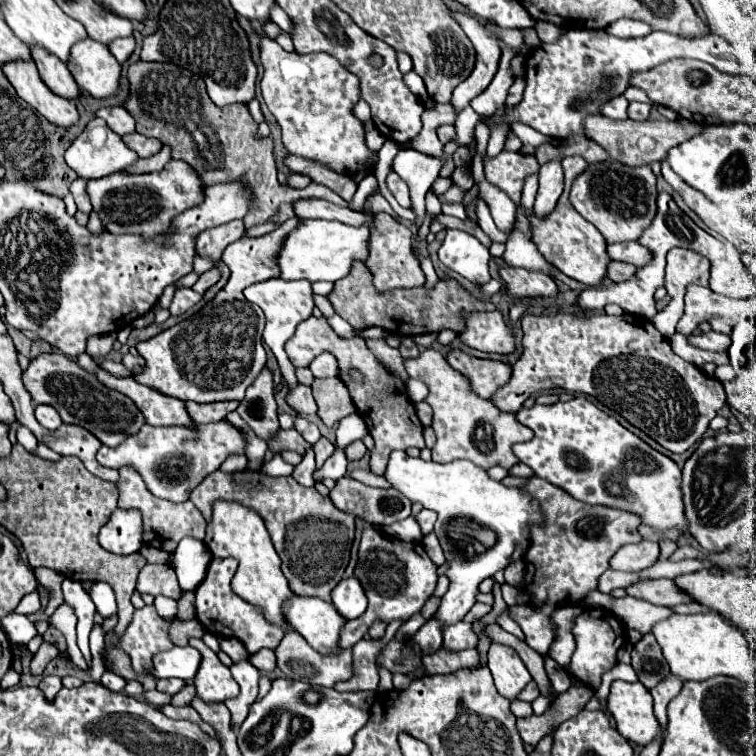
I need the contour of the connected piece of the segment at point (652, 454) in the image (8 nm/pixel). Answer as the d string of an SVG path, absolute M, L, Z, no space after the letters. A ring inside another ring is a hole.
M574 397L566 403L554 403L554 405L534 405L532 409L520 409L518 421L526 427L532 427L534 437L528 443L514 445L514 455L526 463L536 477L542 477L550 481L552 485L568 491L574 499L584 501L588 505L604 505L622 509L628 513L634 513L642 517L642 523L652 527L658 533L664 533L668 529L678 529L678 533L686 539L692 539L688 531L688 521L684 517L684 501L682 501L682 473L678 465L662 455L660 451L652 449L648 443L644 443L640 437L624 429L613 416L599 409L586 397Z

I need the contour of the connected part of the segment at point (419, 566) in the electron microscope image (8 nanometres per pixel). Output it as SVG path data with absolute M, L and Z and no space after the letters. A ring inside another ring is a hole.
M366 527L362 533L362 541L358 549L358 565L354 575L366 591L368 609L358 619L346 623L346 629L342 629L340 635L340 647L342 649L354 647L360 639L364 639L364 635L376 621L390 625L392 621L408 621L412 615L420 613L422 605L436 589L436 581L438 581L436 571L438 567L426 555L422 543L406 543L400 541L398 537L378 533L374 527Z

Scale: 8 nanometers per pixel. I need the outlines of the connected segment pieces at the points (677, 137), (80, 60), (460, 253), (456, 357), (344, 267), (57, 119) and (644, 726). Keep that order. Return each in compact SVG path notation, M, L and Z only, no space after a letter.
M594 115L594 119L590 119L590 123L586 123L586 127L590 127L590 135L586 135L586 137L594 139L600 147L604 147L612 159L622 161L632 167L650 165L652 161L660 161L670 147L682 143L684 139L690 139L692 135L698 133L698 129L702 129L702 125L696 125L696 123L690 123L690 127L678 127L678 123L674 123L674 121L626 119L626 123L614 123L612 119L606 119L604 115Z
M94 39L74 45L68 63L70 73L78 85L96 99L106 99L118 93L122 67L108 47Z
M448 229L438 257L448 269L460 273L473 284L484 285L490 281L488 247L466 231Z
M450 349L448 363L470 377L474 391L486 399L490 399L502 385L506 385L512 377L512 367L494 359L478 359L462 349Z
M308 219L302 221L294 233L288 235L286 245L278 255L278 265L282 271L282 279L308 279L308 281L332 281L346 277L356 261L366 263L370 255L370 231L366 227L350 227L338 221L324 219Z
M14 61L2 65L4 75L16 89L16 93L38 113L42 113L50 123L70 129L80 121L80 113L74 103L54 95L46 83L42 83L38 69L32 61Z
M614 681L608 695L608 709L616 719L618 733L636 745L644 747L652 743L662 731L652 711L650 691L642 683Z

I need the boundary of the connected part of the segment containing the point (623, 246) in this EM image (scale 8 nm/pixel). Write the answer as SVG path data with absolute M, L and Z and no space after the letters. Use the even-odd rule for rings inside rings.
M628 241L628 243L616 243L616 245L608 245L608 255L612 259L624 261L624 263L632 263L636 267L644 267L648 265L652 259L652 251L648 247L642 247L638 241Z

